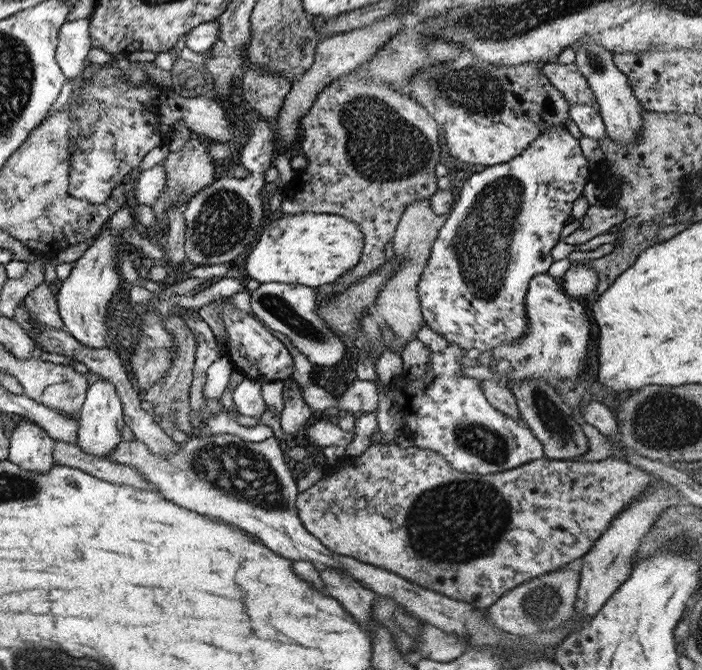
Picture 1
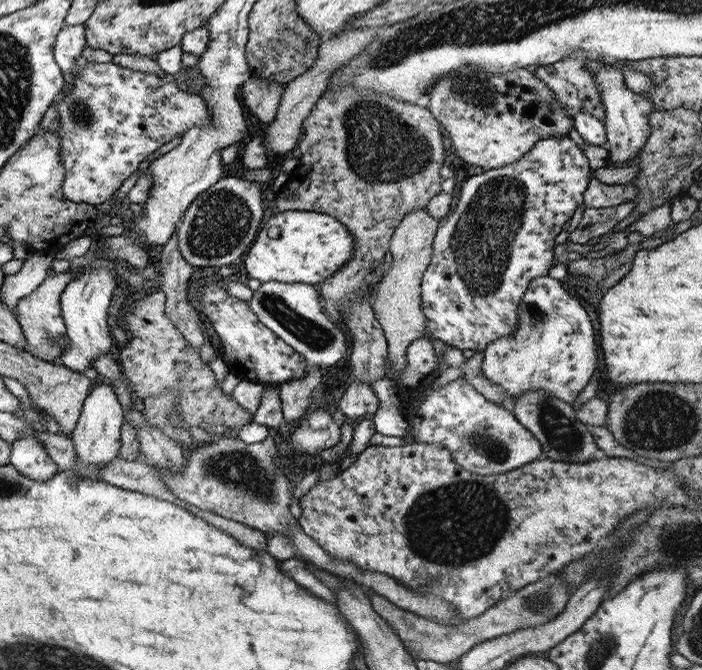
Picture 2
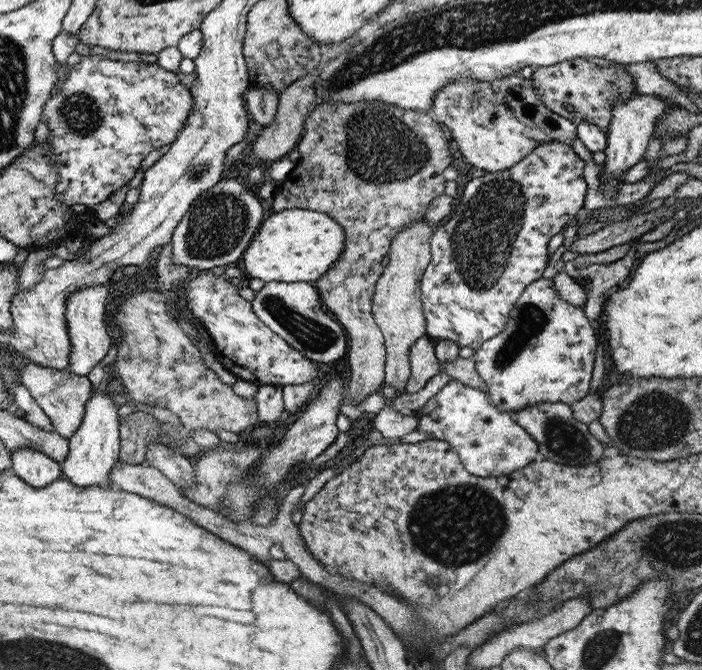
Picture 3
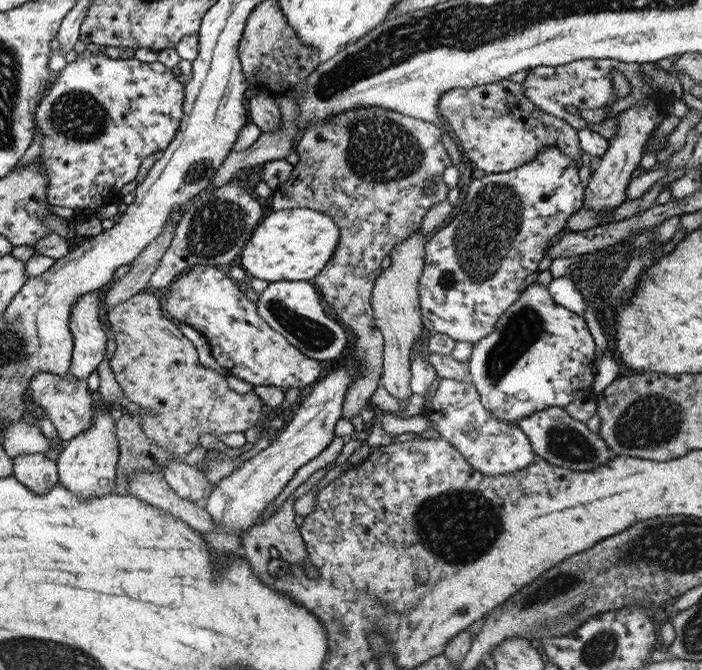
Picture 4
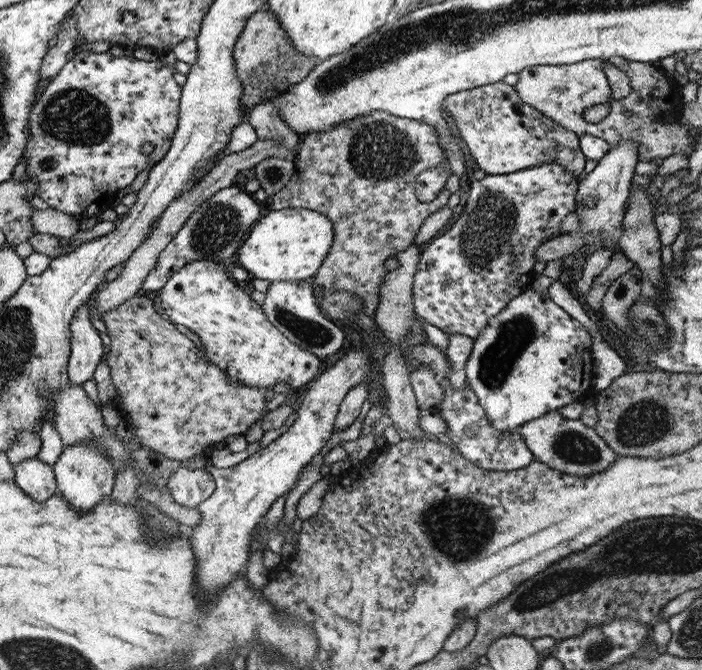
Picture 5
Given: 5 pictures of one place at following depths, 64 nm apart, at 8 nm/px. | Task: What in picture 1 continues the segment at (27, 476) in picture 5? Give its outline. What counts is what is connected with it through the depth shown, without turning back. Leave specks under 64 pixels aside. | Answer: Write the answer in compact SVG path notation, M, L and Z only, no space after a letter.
M28 419L19 420L9 433L6 458L9 462L34 474L45 474L55 463L52 458L53 439L41 426Z

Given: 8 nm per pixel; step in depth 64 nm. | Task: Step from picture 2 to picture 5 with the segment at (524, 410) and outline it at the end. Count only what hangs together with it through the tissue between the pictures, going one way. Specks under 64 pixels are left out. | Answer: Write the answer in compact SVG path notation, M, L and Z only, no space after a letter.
M557 410L547 412L529 422L523 422L517 430L536 461L561 474L591 476L605 470L617 457L591 427L583 425L579 419L567 420Z

